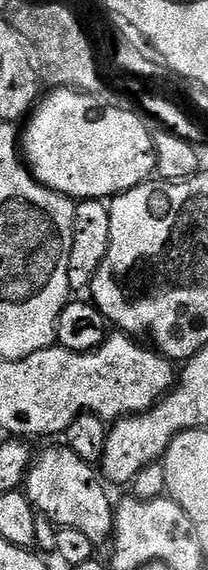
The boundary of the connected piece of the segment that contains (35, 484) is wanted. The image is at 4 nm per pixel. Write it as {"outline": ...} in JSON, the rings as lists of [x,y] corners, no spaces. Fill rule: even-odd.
{"outline":[[[59,445],[37,455],[27,473],[24,492],[31,500],[33,509],[56,523],[54,525],[57,527],[75,528],[85,533],[93,546],[105,545],[112,535],[115,518],[113,501],[106,492],[107,485],[91,463],[82,461],[67,445]]]}

